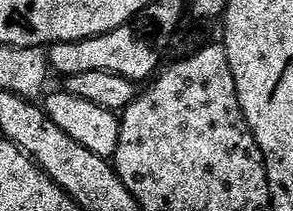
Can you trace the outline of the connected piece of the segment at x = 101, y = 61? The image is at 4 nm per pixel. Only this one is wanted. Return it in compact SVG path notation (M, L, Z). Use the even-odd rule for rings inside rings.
M133 24L122 25L116 31L92 39L51 45L48 49L49 68L67 76L79 74L80 71L108 71L135 83L145 82L159 72L158 49L149 45L134 28Z

